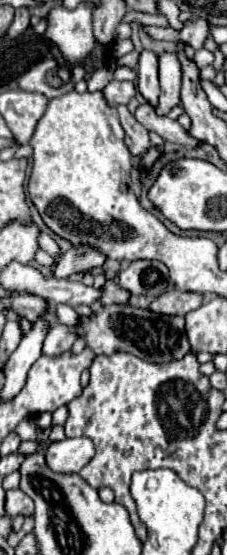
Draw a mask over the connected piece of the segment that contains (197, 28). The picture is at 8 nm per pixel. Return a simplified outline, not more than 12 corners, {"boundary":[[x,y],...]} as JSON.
{"boundary":[[196,19],[178,31],[178,41],[196,51],[204,47],[208,23]]}

